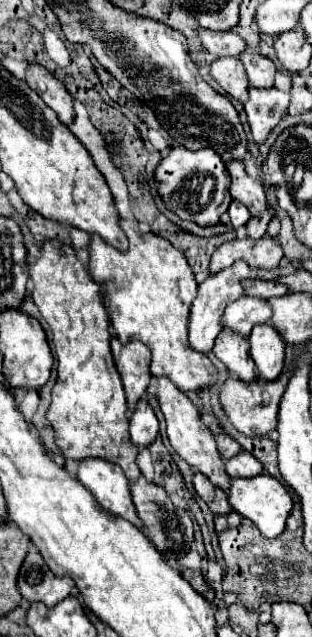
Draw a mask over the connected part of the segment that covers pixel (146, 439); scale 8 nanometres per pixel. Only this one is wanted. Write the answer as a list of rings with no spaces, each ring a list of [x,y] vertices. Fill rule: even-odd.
[[[140,399],[130,415],[130,437],[134,445],[148,447],[158,435],[158,419],[146,399]]]

